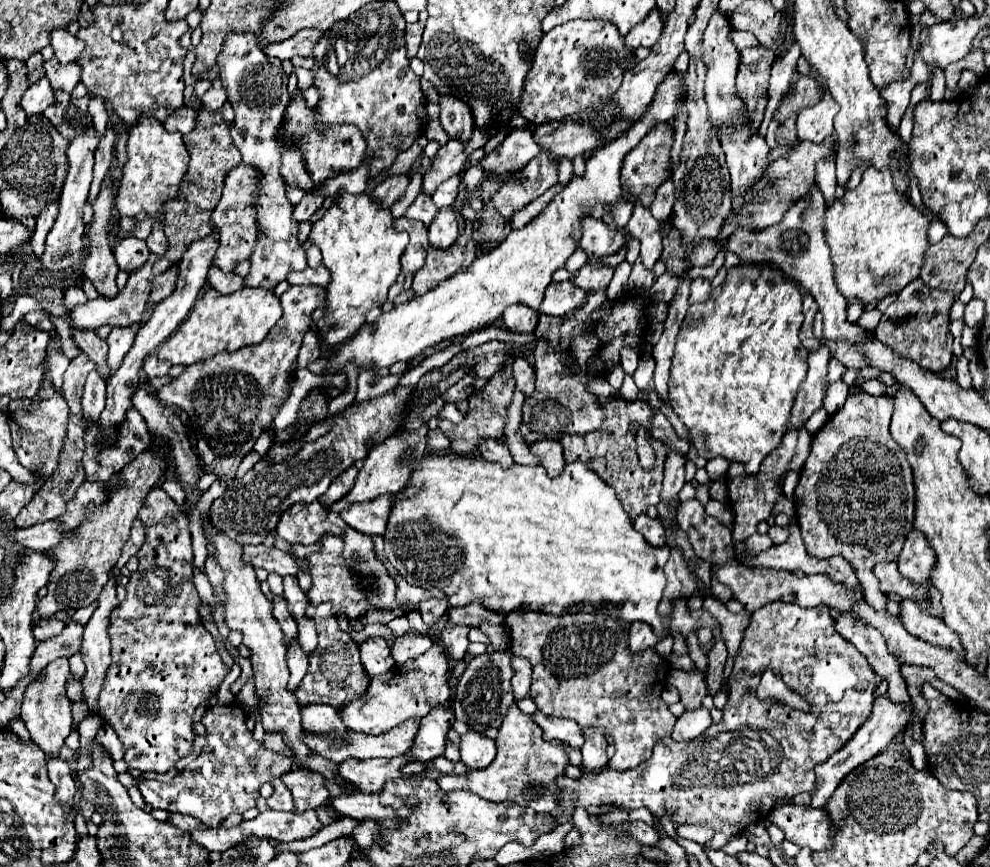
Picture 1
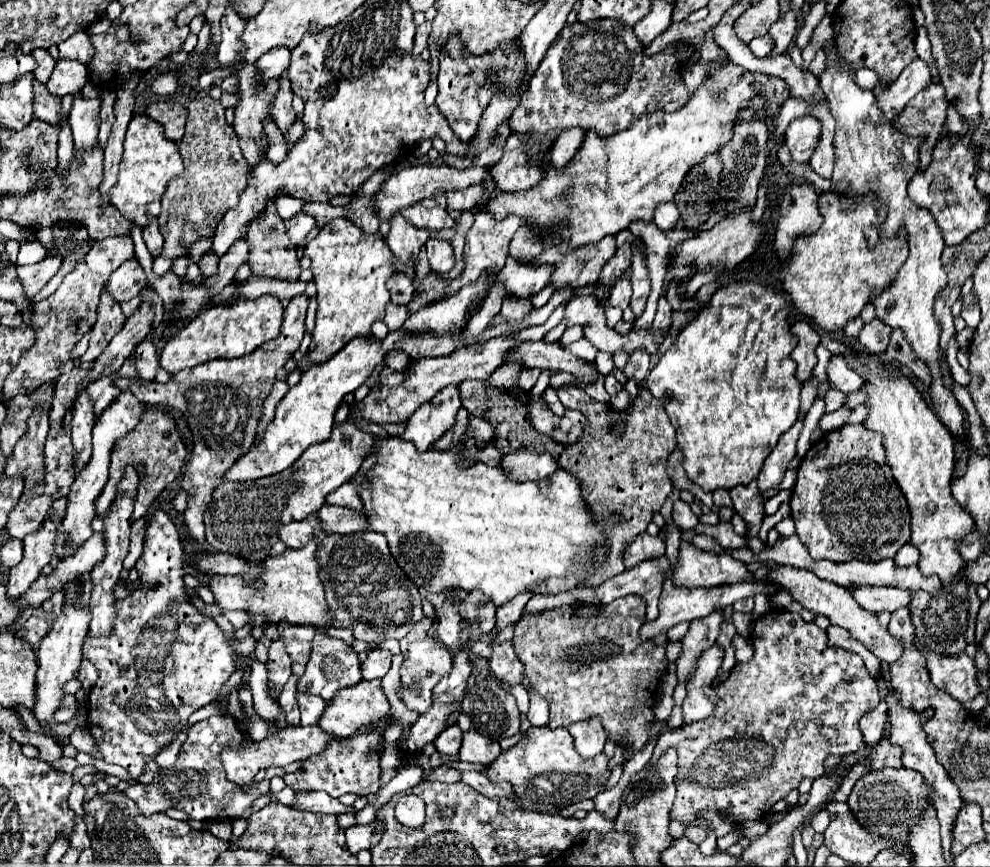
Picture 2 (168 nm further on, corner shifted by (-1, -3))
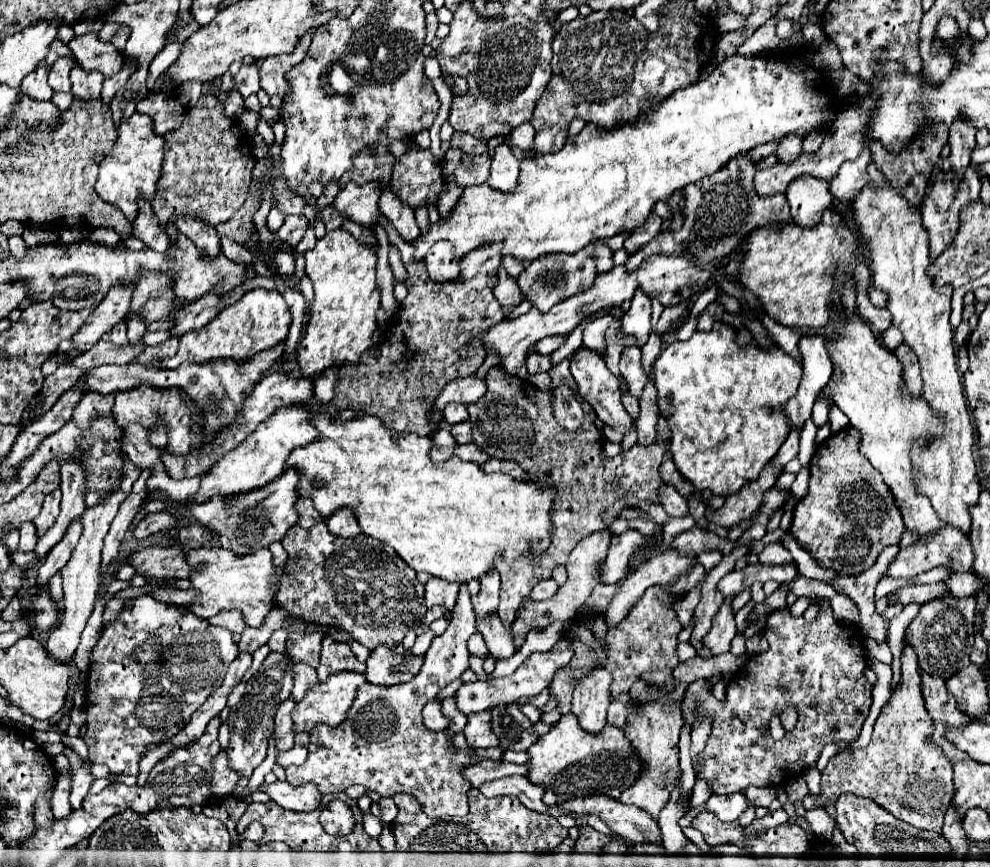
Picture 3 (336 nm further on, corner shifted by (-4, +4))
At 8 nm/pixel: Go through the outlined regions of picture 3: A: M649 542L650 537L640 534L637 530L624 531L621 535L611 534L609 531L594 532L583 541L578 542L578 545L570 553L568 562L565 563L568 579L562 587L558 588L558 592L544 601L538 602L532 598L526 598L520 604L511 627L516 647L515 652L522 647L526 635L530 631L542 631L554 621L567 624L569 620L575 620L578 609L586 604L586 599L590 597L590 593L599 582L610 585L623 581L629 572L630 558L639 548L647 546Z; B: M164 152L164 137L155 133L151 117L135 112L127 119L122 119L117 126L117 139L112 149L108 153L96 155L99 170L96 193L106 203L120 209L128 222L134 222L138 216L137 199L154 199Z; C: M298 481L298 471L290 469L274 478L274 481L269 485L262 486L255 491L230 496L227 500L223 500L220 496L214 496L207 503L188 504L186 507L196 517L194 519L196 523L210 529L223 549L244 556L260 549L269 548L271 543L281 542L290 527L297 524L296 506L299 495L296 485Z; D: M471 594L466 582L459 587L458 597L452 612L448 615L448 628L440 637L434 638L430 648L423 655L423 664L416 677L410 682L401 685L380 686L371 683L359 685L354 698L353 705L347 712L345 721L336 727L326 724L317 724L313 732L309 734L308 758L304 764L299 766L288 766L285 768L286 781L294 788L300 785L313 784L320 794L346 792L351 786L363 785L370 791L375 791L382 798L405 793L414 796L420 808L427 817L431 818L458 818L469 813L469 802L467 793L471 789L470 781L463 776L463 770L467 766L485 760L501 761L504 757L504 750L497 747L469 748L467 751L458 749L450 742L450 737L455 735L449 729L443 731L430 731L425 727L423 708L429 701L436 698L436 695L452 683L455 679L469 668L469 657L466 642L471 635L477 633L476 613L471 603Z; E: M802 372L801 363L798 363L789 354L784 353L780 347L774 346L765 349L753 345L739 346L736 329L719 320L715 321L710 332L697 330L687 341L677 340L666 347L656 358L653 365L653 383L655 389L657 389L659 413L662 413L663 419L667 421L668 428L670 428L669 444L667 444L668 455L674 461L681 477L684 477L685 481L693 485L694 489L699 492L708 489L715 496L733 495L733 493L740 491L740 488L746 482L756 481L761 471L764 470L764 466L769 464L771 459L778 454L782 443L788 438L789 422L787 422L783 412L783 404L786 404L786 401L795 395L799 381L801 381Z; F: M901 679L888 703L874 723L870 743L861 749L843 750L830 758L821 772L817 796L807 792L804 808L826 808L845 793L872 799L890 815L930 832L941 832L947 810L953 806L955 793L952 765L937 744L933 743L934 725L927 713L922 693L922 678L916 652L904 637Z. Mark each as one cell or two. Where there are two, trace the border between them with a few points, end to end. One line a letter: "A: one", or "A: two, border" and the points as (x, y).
A: two, border (613, 534), (609, 538), (606, 554), (600, 563), (598, 571), (599, 581)
B: one
C: one
D: one
E: one
F: one

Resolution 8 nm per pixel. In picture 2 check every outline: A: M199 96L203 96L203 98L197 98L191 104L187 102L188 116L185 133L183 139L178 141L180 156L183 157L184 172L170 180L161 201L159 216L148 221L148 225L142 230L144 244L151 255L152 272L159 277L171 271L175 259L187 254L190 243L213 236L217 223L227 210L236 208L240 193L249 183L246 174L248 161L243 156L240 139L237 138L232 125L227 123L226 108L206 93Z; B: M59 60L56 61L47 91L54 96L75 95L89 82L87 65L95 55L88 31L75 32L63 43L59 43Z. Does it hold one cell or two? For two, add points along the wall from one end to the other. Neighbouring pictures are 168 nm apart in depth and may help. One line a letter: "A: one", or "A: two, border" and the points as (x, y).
A: two, border (158, 217), (157, 223), (163, 243), (159, 255), (151, 258)
B: two, border (59, 59), (73, 59), (85, 64)

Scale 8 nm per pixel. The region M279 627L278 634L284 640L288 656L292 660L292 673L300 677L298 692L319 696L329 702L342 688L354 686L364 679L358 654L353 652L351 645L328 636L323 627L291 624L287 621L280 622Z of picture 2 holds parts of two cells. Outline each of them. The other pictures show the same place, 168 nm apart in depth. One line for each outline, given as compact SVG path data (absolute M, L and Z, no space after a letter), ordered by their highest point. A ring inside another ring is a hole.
M282 621L279 623L278 634L284 640L288 656L291 658L292 673L298 677L303 676L309 661L316 627L299 625Z
M316 627L313 645L306 670L297 685L298 692L321 697L329 702L342 688L354 686L361 682L362 677L358 654L353 652L351 645L343 640L332 638L325 633L323 627Z

